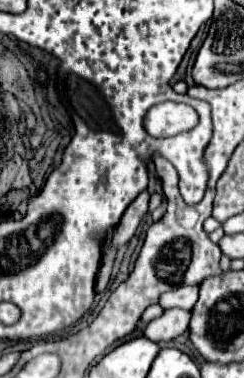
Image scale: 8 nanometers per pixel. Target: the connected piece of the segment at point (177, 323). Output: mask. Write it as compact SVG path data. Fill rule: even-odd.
M166 309L158 319L150 321L144 329L144 335L158 343L158 341L172 341L188 329L190 313L182 309Z

